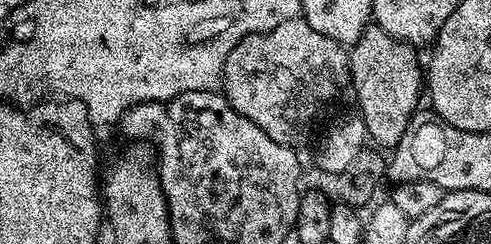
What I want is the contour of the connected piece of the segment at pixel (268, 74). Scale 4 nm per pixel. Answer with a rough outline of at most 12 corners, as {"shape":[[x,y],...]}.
{"shape":[[302,19],[224,64],[238,115],[292,145],[349,84],[349,50]]}

